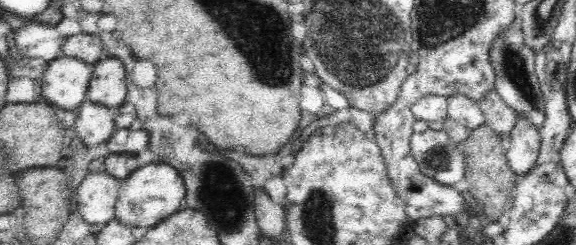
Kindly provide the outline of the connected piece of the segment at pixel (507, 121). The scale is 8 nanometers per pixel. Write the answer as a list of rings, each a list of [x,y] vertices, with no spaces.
[[[495,88],[484,92],[478,102],[480,109],[483,111],[485,122],[500,134],[504,146],[508,149],[509,133],[516,121],[516,112],[506,104]]]

